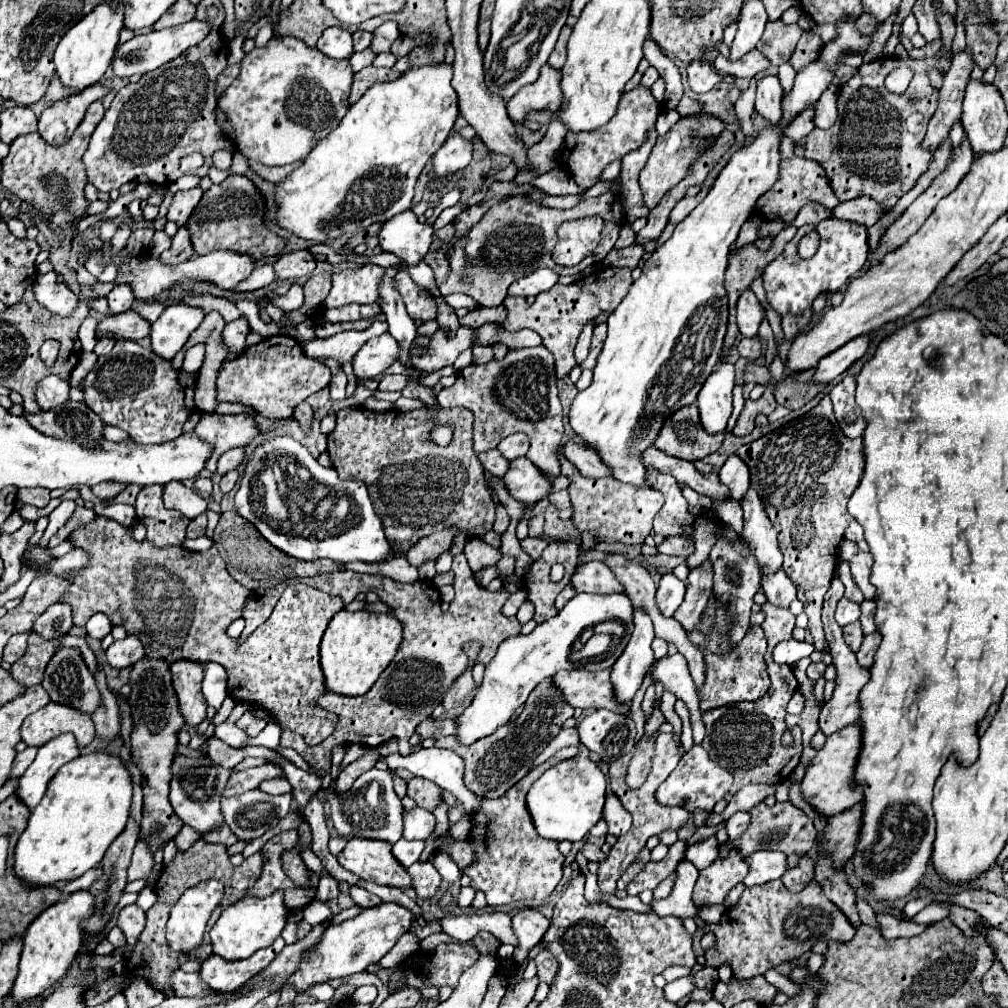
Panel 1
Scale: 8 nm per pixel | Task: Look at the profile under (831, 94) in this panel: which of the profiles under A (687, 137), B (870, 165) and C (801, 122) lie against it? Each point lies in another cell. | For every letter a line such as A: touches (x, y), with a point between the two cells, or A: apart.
A: apart
B: touches (836, 118)
C: touches (814, 116)

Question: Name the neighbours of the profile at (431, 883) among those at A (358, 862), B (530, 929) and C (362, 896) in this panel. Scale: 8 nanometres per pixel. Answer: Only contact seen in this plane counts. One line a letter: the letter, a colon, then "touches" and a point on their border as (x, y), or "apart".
A: touches (411, 878)
B: apart
C: apart

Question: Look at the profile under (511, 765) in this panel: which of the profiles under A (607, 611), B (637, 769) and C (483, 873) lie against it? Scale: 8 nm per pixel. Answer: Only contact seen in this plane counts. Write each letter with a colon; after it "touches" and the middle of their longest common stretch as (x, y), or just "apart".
A: touches (480, 738)
B: apart
C: touches (508, 788)

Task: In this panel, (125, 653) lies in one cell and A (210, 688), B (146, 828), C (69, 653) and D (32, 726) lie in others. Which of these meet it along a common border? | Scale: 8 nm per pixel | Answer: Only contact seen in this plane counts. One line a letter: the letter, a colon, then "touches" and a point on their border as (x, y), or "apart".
A: apart
B: touches (135, 663)
C: apart
D: apart

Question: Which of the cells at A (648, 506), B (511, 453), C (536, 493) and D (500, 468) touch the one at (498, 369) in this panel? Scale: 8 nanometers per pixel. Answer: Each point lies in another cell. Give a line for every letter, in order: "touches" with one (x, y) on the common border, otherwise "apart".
A: touches (558, 459)
B: touches (517, 432)
C: touches (539, 468)
D: touches (486, 450)

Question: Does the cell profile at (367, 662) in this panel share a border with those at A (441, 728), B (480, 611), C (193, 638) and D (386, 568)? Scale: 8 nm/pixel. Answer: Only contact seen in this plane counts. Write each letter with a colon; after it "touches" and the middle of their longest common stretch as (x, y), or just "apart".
A: apart
B: touches (383, 669)
C: touches (319, 651)
D: apart

